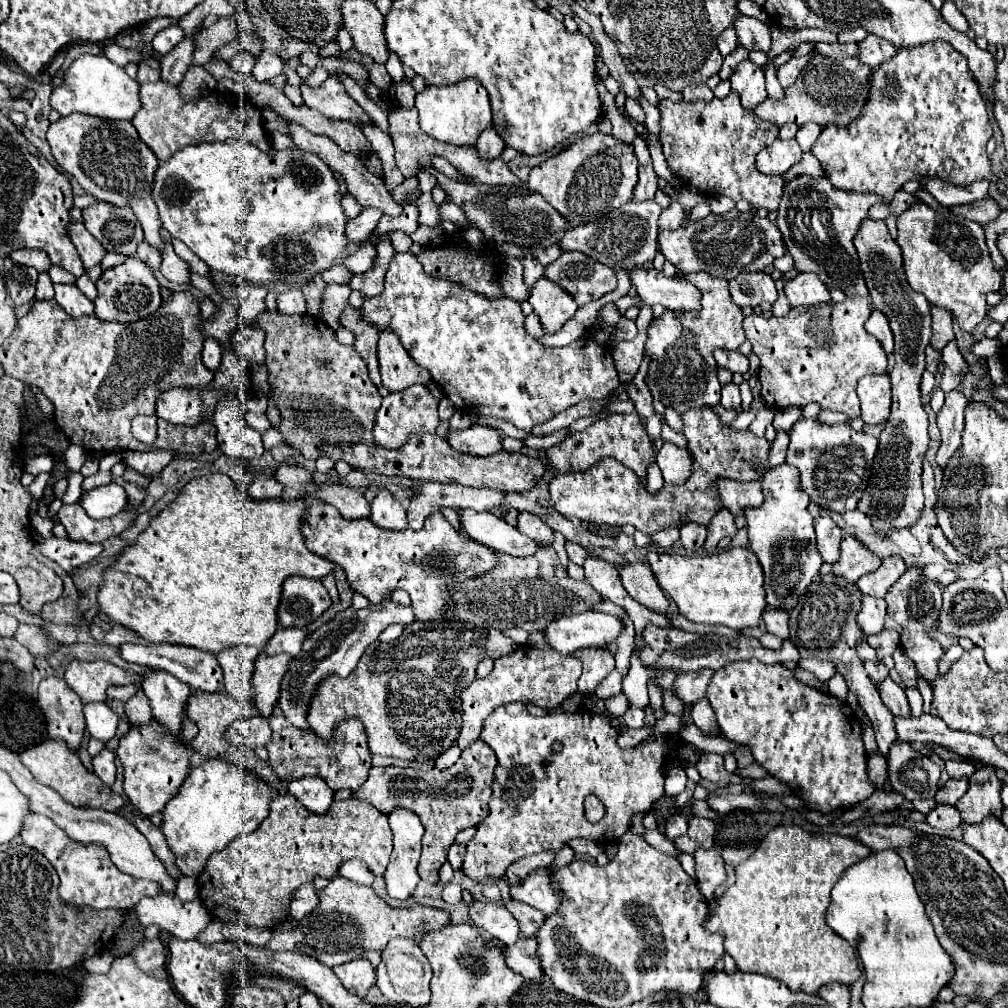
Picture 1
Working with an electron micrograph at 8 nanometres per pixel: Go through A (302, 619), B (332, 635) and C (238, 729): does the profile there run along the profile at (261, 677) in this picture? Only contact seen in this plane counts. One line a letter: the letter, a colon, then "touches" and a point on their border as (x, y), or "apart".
A: apart
B: touches (281, 680)
C: touches (263, 717)

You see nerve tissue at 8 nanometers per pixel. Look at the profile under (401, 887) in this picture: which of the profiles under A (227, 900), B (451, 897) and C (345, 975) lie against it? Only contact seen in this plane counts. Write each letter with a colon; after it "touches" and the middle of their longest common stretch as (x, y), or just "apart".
A: touches (392, 844)
B: apart
C: apart

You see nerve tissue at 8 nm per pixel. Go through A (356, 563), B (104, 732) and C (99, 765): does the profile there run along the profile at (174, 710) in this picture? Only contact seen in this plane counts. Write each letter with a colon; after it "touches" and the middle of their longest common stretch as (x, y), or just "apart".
A: apart
B: apart
C: apart

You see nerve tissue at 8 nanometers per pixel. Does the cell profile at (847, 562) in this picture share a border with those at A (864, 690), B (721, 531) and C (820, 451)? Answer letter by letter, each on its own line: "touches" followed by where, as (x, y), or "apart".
A: touches (842, 578)
B: apart
C: apart

